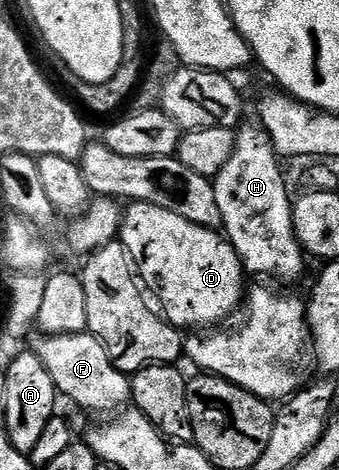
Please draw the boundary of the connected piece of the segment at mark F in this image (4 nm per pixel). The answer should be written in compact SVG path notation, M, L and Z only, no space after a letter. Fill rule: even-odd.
M37 333L37 338L30 346L31 353L46 364L50 380L54 380L57 391L64 394L76 406L89 410L92 414L112 416L121 408L129 405L132 397L132 384L129 375L118 372L106 356L106 348L93 334L46 334Z

